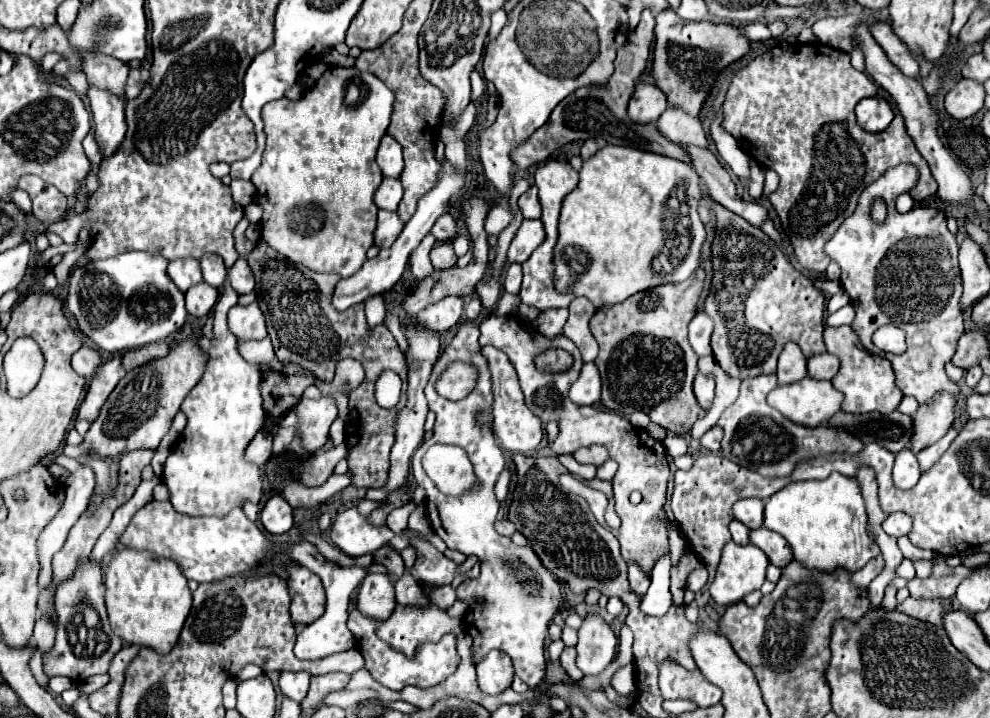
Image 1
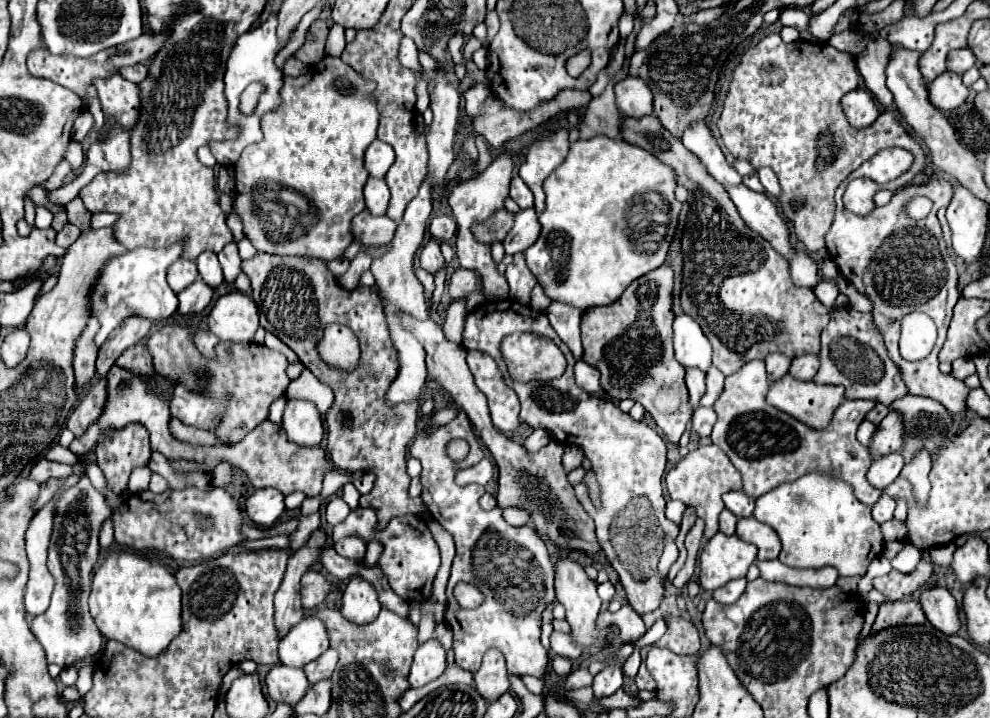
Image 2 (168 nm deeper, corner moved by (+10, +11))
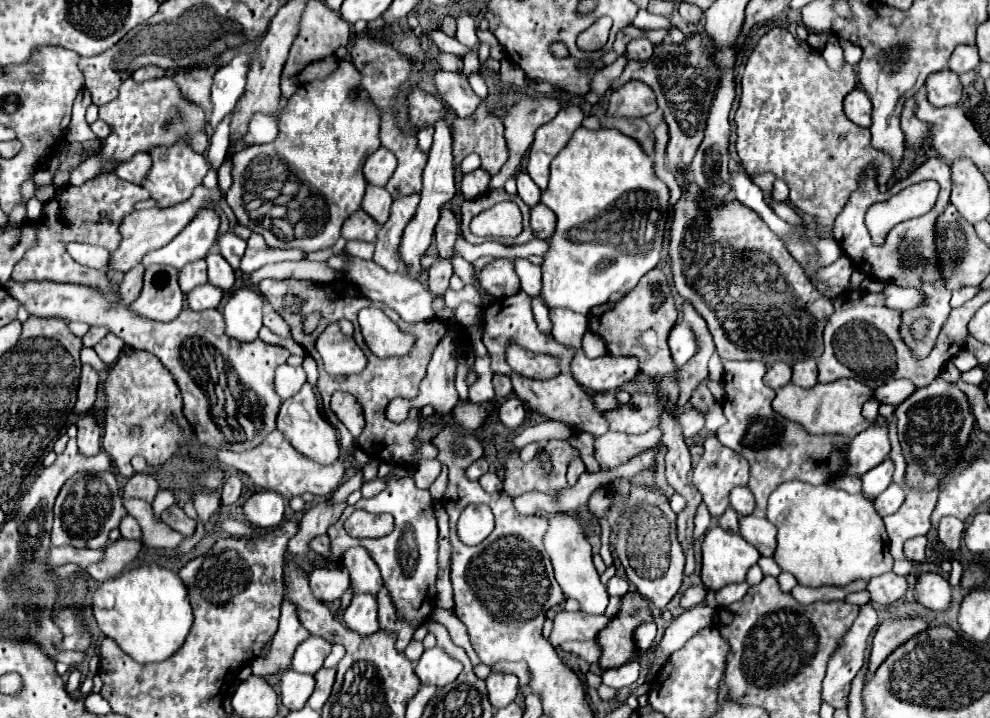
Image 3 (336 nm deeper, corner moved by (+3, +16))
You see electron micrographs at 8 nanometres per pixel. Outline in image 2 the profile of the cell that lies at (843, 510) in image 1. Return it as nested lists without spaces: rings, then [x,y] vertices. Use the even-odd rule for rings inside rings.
[[[809,473],[793,483],[783,483],[765,495],[757,499],[755,507],[755,519],[761,523],[771,525],[779,539],[781,539],[781,553],[779,561],[785,563],[787,567],[825,567],[833,565],[837,567],[841,577],[847,575],[865,575],[867,565],[883,551],[883,533],[881,527],[873,521],[871,509],[861,505],[849,483],[841,481],[839,477],[833,477],[831,473]]]

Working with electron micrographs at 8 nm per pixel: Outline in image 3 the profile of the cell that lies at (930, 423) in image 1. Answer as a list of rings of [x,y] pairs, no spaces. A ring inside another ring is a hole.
[[[870,426],[860,432],[850,444],[846,452],[848,470],[844,474],[862,476],[864,472],[872,470],[890,454],[890,440],[888,440],[888,426]]]

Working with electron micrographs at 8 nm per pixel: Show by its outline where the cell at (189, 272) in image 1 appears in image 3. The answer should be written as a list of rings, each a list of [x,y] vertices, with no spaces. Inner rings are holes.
[[[206,260],[186,264],[180,270],[180,288],[184,294],[188,294],[190,290],[194,290],[196,286],[200,286],[204,282],[208,282],[206,280]]]

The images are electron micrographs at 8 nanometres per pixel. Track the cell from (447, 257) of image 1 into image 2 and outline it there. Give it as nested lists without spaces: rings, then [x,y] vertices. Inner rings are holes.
[[[429,239],[429,241],[423,245],[419,265],[421,265],[423,269],[427,269],[429,273],[435,273],[435,271],[443,265],[443,255],[441,255],[441,251],[439,251],[439,243],[437,243],[437,241]]]

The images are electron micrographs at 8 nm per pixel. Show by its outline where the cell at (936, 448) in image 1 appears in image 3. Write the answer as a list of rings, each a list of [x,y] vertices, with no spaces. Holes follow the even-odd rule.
[[[908,490],[906,500],[898,508],[898,512],[884,518],[888,536],[890,536],[890,552],[892,552],[894,560],[908,560],[902,554],[902,544],[908,538],[914,538],[918,534],[928,534],[930,514],[936,506],[936,500],[938,500],[938,490],[934,490],[934,492]]]

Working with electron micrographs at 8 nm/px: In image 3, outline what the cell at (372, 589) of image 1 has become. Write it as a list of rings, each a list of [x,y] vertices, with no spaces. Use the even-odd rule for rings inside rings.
[[[360,594],[360,596],[354,596],[350,606],[344,610],[344,624],[360,634],[360,636],[370,636],[374,632],[378,632],[378,618],[376,618],[376,612],[378,612],[378,602],[374,596],[368,596],[368,594]]]

